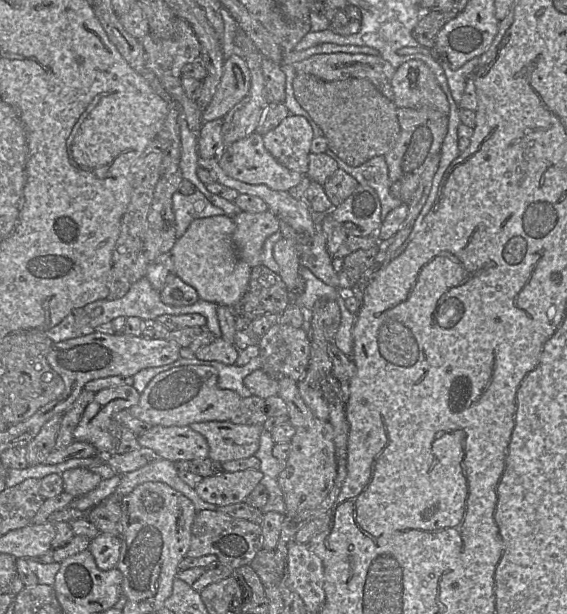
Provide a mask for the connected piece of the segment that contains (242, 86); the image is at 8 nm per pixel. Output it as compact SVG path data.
M232 55L224 62L223 75L208 107L202 112L203 124L222 119L250 89L251 76L244 58Z

